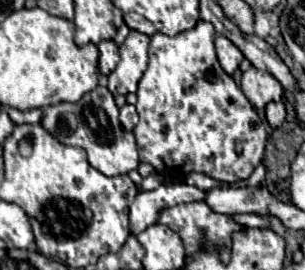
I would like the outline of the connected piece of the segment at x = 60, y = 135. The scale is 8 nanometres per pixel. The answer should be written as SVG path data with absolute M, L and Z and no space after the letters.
M98 85L78 103L58 103L52 107L44 107L42 113L44 117L40 119L40 125L60 143L84 149L88 155L88 163L104 175L114 177L138 169L138 151L134 135L132 131L126 131L118 121L118 107L114 103L114 95L108 91L106 85Z

